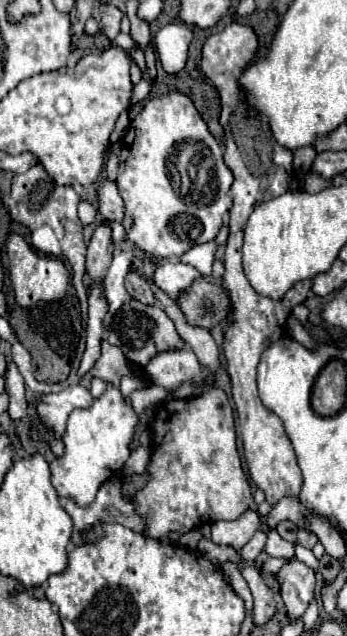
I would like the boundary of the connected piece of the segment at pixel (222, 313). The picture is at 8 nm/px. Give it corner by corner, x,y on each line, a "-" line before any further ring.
199,278
199,282
193,282
191,290
181,296
179,308
183,310
187,322
211,330
229,316
231,302
219,284
211,284
207,278

